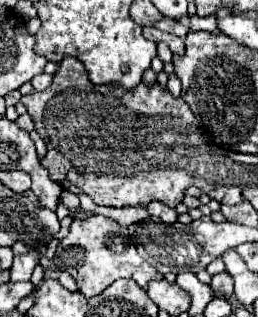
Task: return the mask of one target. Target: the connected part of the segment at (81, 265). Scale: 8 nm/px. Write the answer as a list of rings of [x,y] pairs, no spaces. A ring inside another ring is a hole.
[[[102,215],[86,221],[72,221],[68,235],[58,243],[54,265],[56,269],[68,271],[74,277],[84,297],[94,297],[102,293],[108,285],[112,285],[118,279],[134,279],[142,289],[146,289],[152,279],[162,277],[150,263],[146,263],[138,255],[136,247],[128,239],[128,229],[118,225],[114,219]]]

